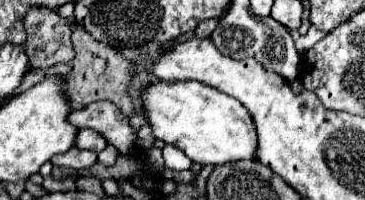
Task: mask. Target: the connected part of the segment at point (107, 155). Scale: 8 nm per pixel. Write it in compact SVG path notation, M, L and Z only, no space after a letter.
M108 145L104 151L98 153L98 161L104 165L104 167L112 167L116 163L116 149L114 145Z

